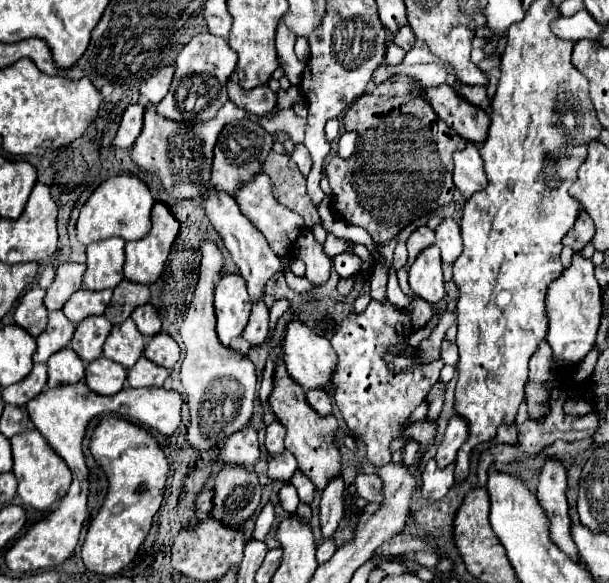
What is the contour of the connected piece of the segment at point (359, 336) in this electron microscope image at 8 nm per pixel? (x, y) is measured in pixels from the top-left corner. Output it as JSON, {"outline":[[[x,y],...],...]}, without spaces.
{"outline":[[[372,300],[364,310],[364,314],[360,316],[350,314],[340,324],[340,328],[332,338],[332,348],[336,350],[340,360],[332,376],[332,386],[336,390],[334,392],[336,404],[348,428],[360,440],[366,442],[368,460],[378,468],[390,462],[390,442],[402,436],[410,412],[424,402],[424,396],[430,392],[432,384],[438,382],[440,370],[444,366],[442,360],[436,360],[432,364],[416,366],[400,374],[388,370],[382,356],[388,352],[386,348],[392,342],[402,342],[402,338],[396,336],[394,330],[396,322],[400,320],[408,320],[408,316],[400,308],[396,308],[390,302],[380,304]]]}

